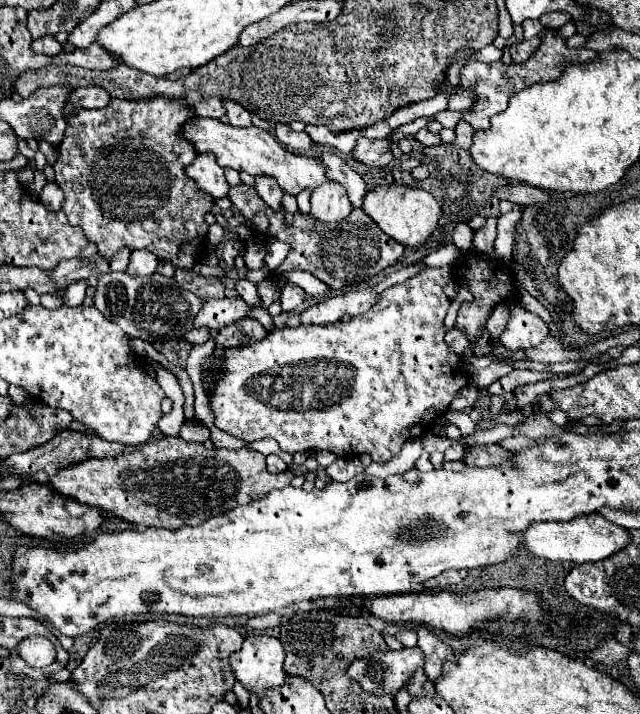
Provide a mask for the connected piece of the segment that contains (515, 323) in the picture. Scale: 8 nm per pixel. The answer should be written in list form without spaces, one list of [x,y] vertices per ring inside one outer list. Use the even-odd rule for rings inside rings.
[[[519,301],[507,303],[509,307],[509,323],[500,336],[503,346],[510,350],[529,349],[539,345],[547,335],[547,325],[535,315],[529,313]]]

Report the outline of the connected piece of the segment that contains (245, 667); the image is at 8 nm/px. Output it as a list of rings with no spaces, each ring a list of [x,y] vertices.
[[[247,637],[241,651],[231,655],[231,671],[235,679],[255,697],[263,697],[267,689],[285,681],[283,645],[275,637]]]

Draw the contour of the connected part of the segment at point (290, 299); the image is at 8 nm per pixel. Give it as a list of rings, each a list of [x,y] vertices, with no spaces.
[[[287,283],[281,289],[281,303],[283,303],[283,311],[293,311],[295,307],[299,307],[305,299],[305,291],[293,283]]]

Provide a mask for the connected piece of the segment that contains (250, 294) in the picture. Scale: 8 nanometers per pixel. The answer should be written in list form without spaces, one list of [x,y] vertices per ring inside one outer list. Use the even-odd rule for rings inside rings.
[[[241,279],[239,283],[237,283],[237,293],[241,295],[241,299],[249,305],[249,307],[257,307],[259,305],[259,293],[257,293],[257,285],[255,283],[251,283],[251,281],[247,281],[247,279]]]

